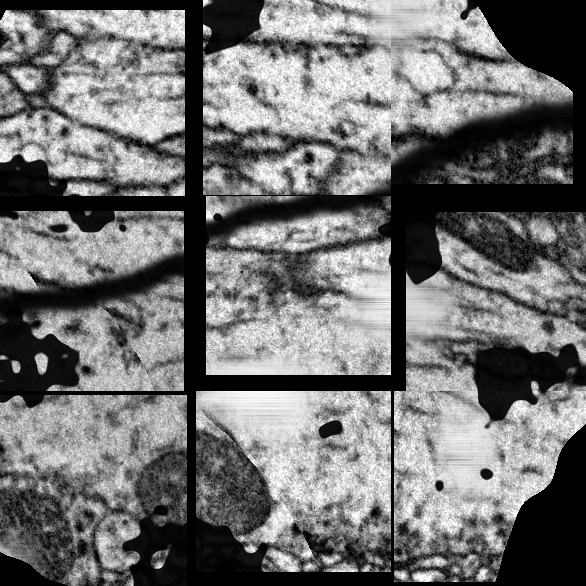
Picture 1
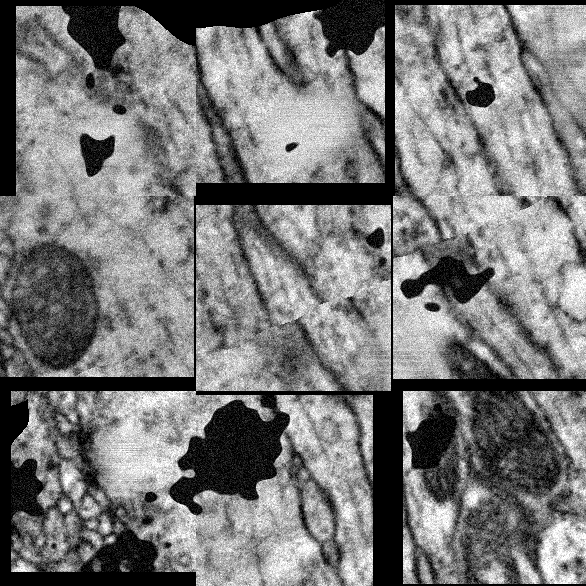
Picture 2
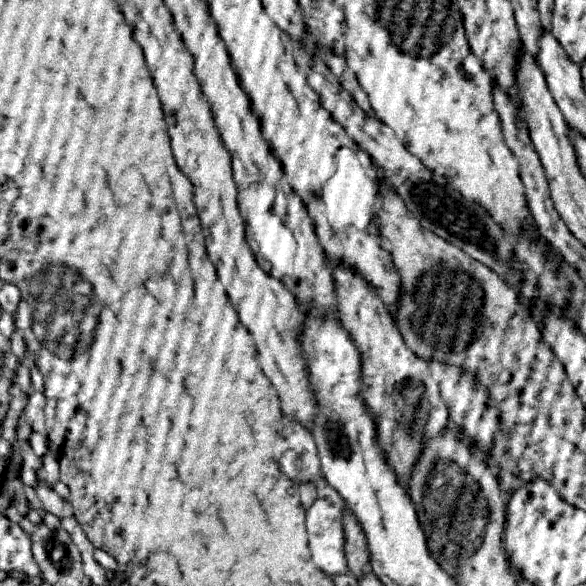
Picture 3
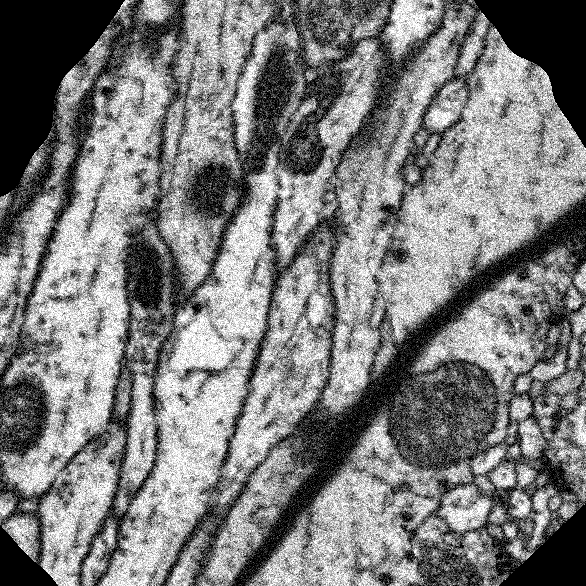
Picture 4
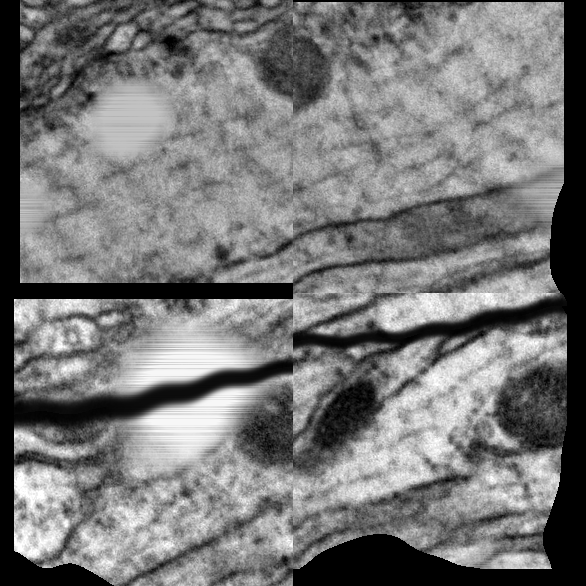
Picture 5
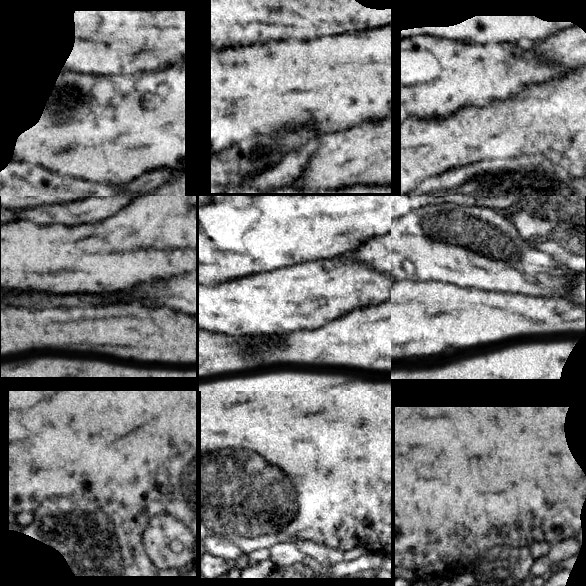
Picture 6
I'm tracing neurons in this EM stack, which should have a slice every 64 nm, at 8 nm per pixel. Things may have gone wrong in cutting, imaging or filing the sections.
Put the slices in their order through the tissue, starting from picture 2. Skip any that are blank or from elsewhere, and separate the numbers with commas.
2, 1, 6, 4, 5, 3

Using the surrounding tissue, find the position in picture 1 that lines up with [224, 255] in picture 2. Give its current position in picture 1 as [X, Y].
[211, 261]

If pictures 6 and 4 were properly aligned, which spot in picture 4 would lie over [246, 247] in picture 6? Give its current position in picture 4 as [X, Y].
[234, 338]

